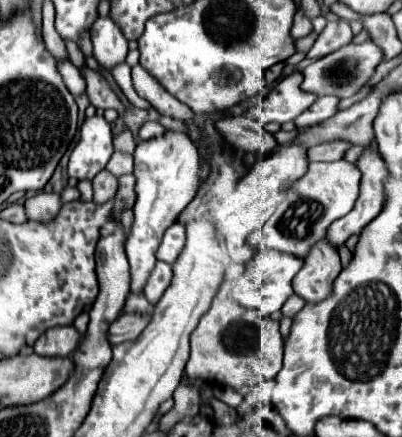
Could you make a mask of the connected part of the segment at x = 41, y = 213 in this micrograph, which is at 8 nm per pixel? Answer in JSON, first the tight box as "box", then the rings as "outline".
{"box":[25,192,63,222],"outline":[[[39,192],[37,196],[25,200],[25,208],[27,208],[29,220],[37,220],[37,222],[53,222],[57,214],[51,216],[51,212],[61,212],[63,200],[61,200],[59,194]]]}

